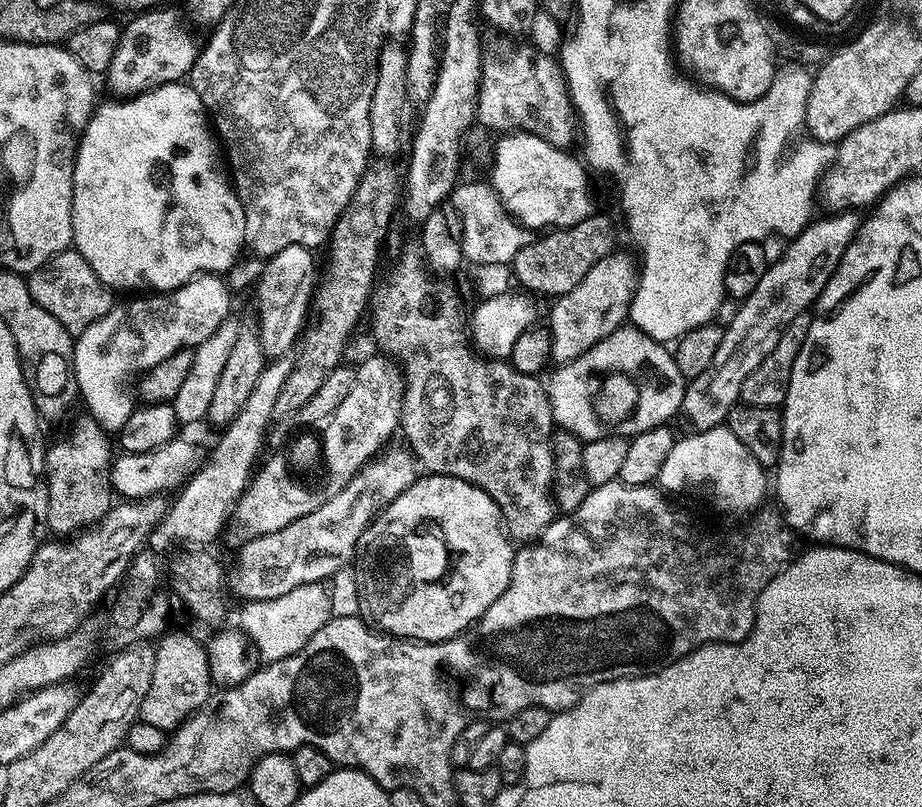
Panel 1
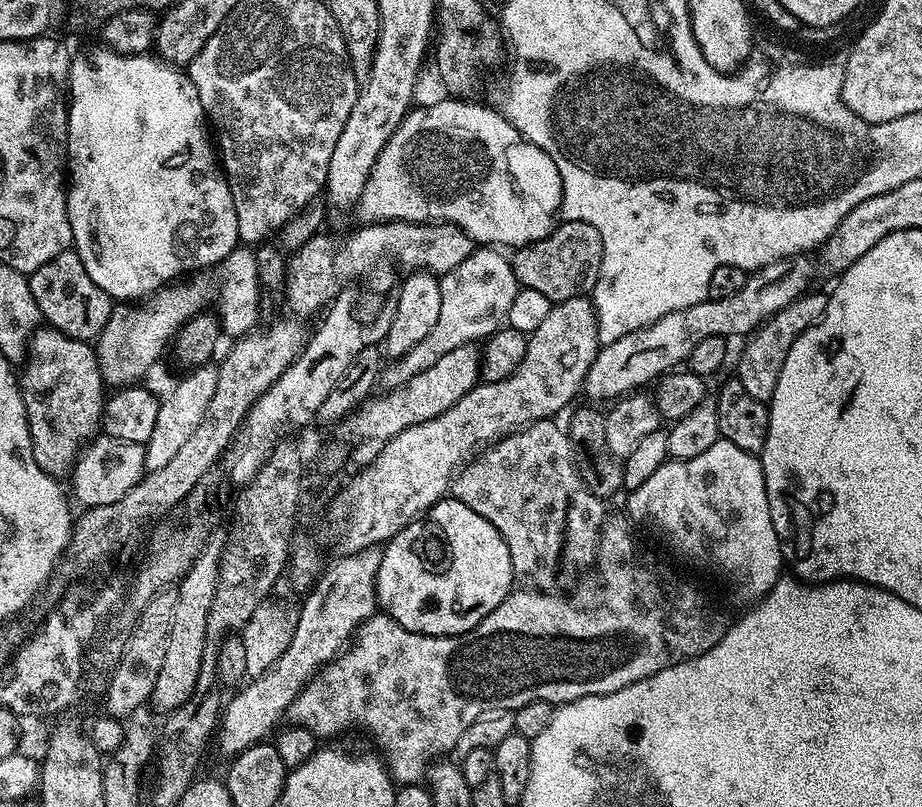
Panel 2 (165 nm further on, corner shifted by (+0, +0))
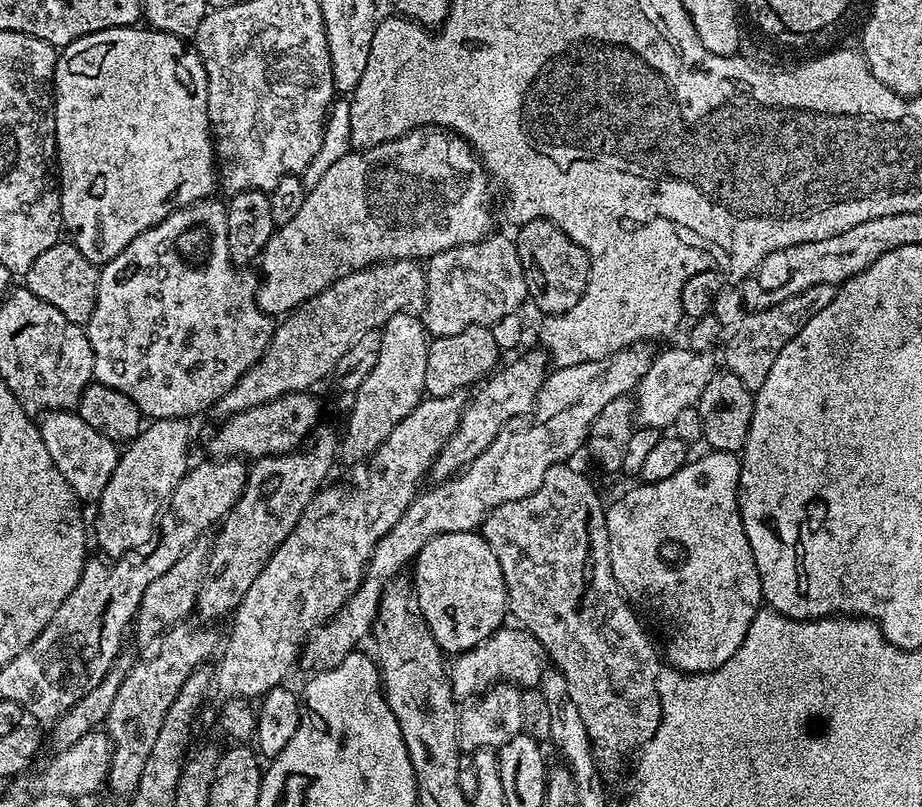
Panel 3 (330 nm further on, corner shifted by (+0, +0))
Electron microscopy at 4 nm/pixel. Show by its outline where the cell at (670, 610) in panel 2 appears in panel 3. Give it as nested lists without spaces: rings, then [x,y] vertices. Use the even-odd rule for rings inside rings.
[[[519,626],[501,627],[487,640],[468,652],[461,652],[450,664],[452,695],[468,702],[477,694],[483,694],[489,688],[503,682],[514,684],[521,689],[535,688],[544,680],[550,661],[544,647],[529,632]]]

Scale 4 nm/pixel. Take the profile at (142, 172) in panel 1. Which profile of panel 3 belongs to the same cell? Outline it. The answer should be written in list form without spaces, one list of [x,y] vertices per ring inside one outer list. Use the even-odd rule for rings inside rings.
[[[133,26],[130,28],[107,28],[106,30],[98,30],[94,34],[86,34],[82,38],[78,38],[74,42],[63,45],[59,49],[56,58],[56,78],[54,81],[54,99],[56,101],[56,162],[58,165],[58,183],[60,186],[60,218],[63,227],[70,235],[71,243],[78,246],[78,250],[82,250],[82,254],[86,254],[86,258],[90,263],[103,266],[109,264],[114,257],[122,254],[122,250],[126,250],[126,246],[130,246],[130,242],[138,234],[142,234],[147,228],[152,228],[158,222],[162,222],[170,213],[176,212],[179,208],[184,208],[188,204],[193,204],[199,200],[207,200],[213,195],[212,187],[215,189],[218,184],[218,172],[214,167],[214,141],[212,138],[212,130],[208,123],[208,79],[206,78],[206,70],[204,64],[200,60],[200,55],[195,47],[188,48],[183,39],[178,36],[172,36],[168,32],[157,32],[147,26]]]

